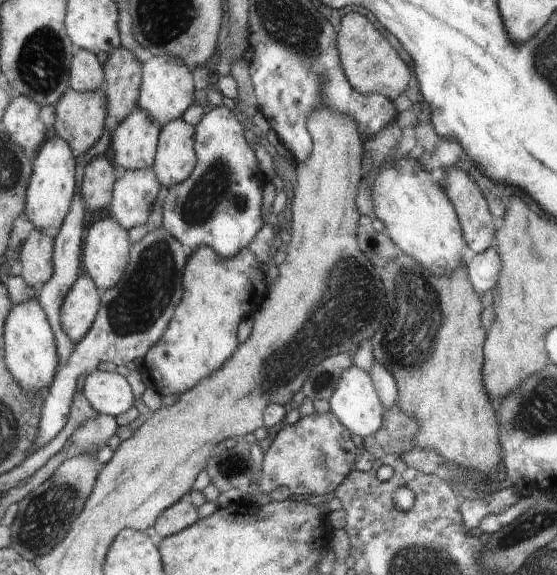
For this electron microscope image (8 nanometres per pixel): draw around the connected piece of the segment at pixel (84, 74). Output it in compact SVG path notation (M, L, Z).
M80 48L73 57L73 75L70 76L70 87L77 92L101 89L104 72L94 52Z

